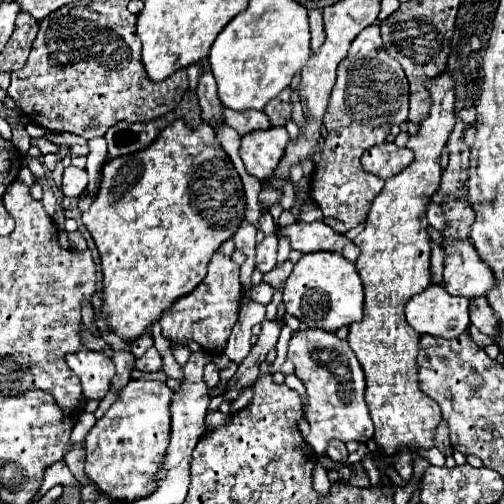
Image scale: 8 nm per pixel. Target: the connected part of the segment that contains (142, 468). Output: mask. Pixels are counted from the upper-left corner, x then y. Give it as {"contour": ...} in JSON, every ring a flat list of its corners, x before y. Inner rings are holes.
{"contour":[[130,381,116,403,90,429,84,439,86,463,84,473,100,489,116,501,136,501,156,491,156,475,166,459,170,441,170,395,172,389,162,381]]}

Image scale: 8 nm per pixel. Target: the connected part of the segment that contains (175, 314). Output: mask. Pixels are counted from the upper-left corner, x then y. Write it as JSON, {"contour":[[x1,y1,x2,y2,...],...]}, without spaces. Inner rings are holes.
{"contour":[[214,253,212,261,208,263,208,273,204,281,190,295,184,295,180,297,180,301,172,303,172,307,166,309,160,317,162,337,166,337,168,341,192,339,206,347,206,351,210,353,222,353,240,313,242,285,238,279,238,269,240,267,230,257]]}

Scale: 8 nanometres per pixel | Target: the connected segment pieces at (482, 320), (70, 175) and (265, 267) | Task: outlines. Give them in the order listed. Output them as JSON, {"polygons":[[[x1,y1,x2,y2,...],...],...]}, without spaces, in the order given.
{"polygons":[[[486,297,482,299,472,299,470,301,470,321,472,325,476,325,484,335,490,335,492,339,498,337,498,317,494,315,492,307,488,305]],[[66,167,64,175,62,175,62,193,66,197,78,197,82,195,82,191,86,189,86,171,78,169,78,167]],[[266,235,256,245,256,267,262,273,268,273,276,265,276,247,278,247,278,237,276,235]]]}

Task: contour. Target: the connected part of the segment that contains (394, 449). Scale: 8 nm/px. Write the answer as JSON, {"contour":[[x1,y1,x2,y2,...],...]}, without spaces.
{"contour":[[446,71,434,83,430,83,430,95,432,95,432,107,430,115,426,121,420,123,418,135,410,137,408,149,414,151,414,163,402,171,398,177,392,177,386,181,384,189,378,193,374,199,368,219,366,219,366,229,354,239,354,243,360,247,360,255,356,259,356,271,362,279,364,285,364,319,360,323,350,325,348,333,348,345,358,357,364,375,366,375,366,405,370,409,370,417,374,423,374,441,378,449,386,457,398,455,402,449,408,449,412,455,418,455,418,451,426,451,434,447,434,435,436,427,442,421,440,407,436,401,432,401,428,395,424,395,418,387,418,365,416,357,420,351,420,333,416,333,406,317,404,317,404,305,408,299,416,293,422,293,430,283,430,235,426,233,428,229,428,219,426,219,426,203,432,197,432,193,438,189,442,167,440,167,440,155,446,145,448,135,454,129,454,79,450,79,450,73]]}

